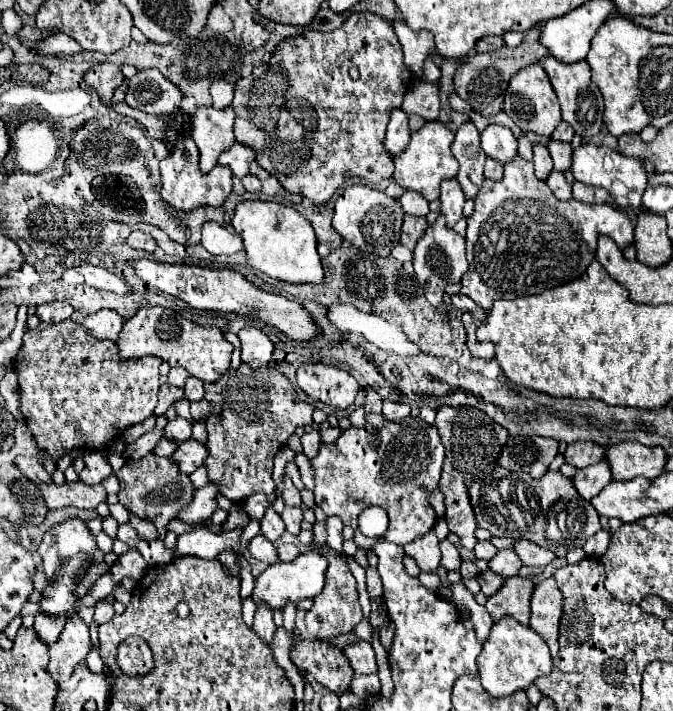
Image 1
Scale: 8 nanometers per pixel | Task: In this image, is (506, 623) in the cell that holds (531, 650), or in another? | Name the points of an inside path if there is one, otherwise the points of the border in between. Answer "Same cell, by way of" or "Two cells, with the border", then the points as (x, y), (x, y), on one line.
Same cell, by way of (521, 651)

